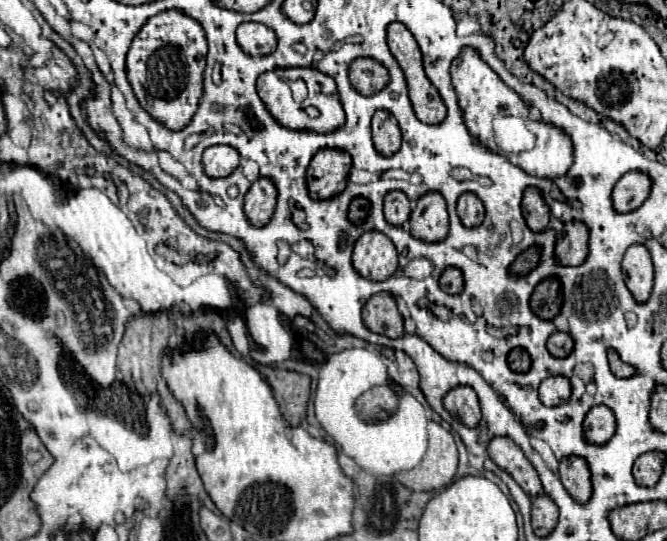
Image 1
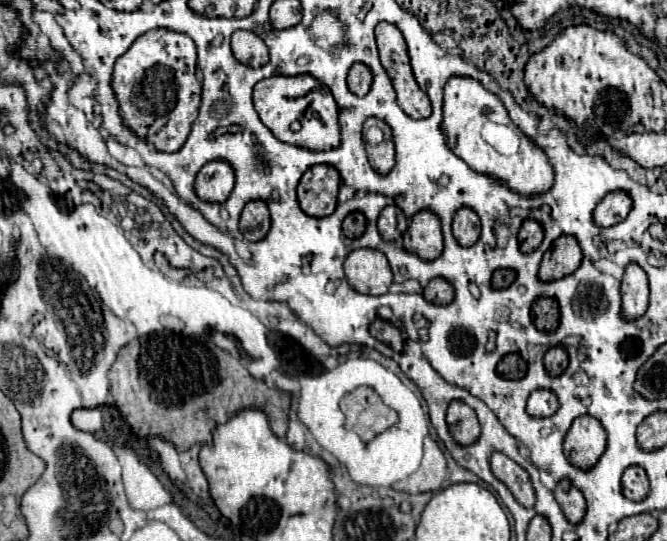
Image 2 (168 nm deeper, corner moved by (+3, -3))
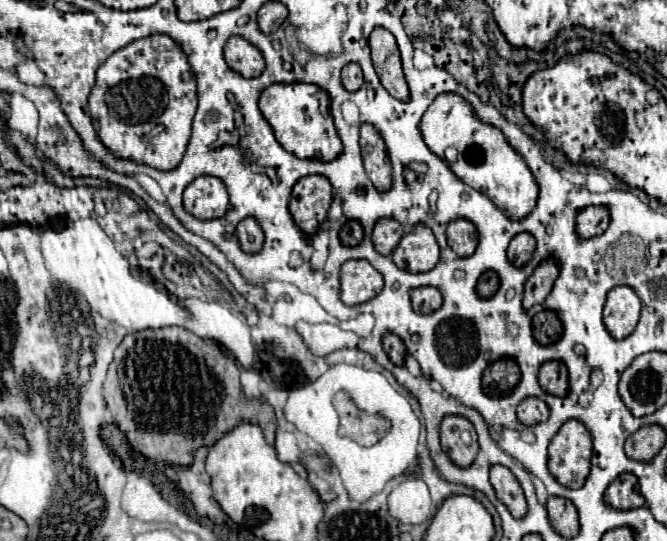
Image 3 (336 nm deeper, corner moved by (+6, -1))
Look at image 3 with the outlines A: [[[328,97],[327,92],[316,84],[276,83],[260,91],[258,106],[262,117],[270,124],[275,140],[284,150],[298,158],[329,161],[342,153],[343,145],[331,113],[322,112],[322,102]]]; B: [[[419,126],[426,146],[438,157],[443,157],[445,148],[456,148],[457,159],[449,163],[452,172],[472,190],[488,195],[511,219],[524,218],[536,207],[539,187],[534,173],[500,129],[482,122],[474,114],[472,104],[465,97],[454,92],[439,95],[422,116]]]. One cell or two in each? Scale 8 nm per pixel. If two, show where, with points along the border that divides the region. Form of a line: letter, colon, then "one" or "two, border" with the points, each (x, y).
A: one
B: one

